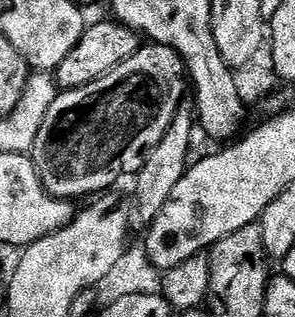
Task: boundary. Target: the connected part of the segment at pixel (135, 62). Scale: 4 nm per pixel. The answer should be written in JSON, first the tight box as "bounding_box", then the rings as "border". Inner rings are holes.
{"bounding_box":[31,44,187,199],"border":[[[146,44],[135,55],[131,55],[131,59],[127,59],[123,63],[119,63],[119,67],[115,67],[111,71],[107,71],[107,75],[103,75],[99,79],[95,79],[95,83],[87,83],[78,89],[66,89],[58,92],[55,103],[51,103],[51,108],[47,110],[47,115],[43,118],[43,127],[39,127],[39,135],[35,135],[35,143],[31,160],[35,171],[39,175],[39,179],[43,183],[43,187],[53,197],[62,199],[78,199],[77,197],[89,197],[101,195],[104,189],[109,189],[116,183],[120,177],[136,175],[144,165],[144,161],[148,157],[148,153],[160,143],[163,135],[167,135],[167,127],[171,127],[171,123],[177,114],[177,108],[181,105],[183,98],[187,93],[187,70],[181,56],[171,47],[166,45]]]}

